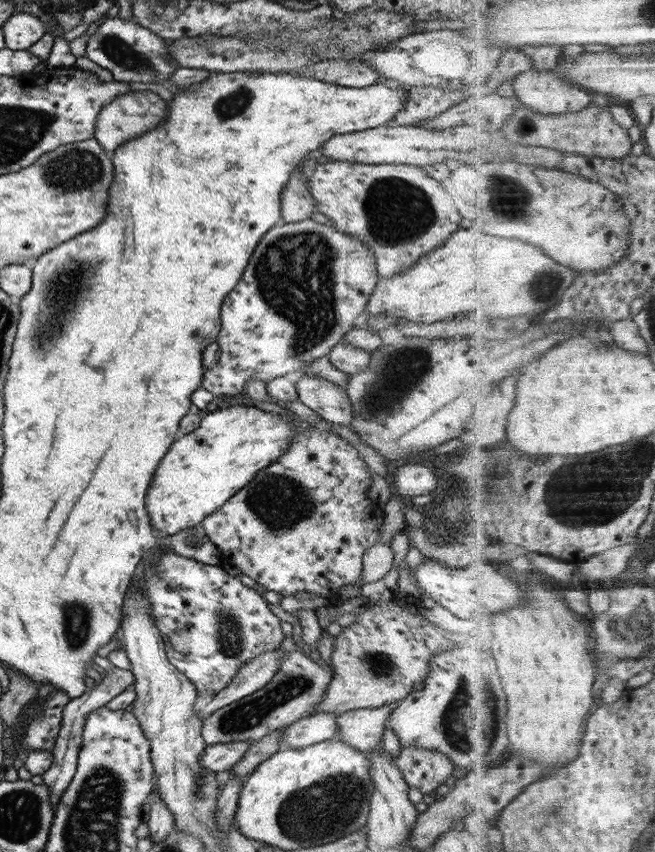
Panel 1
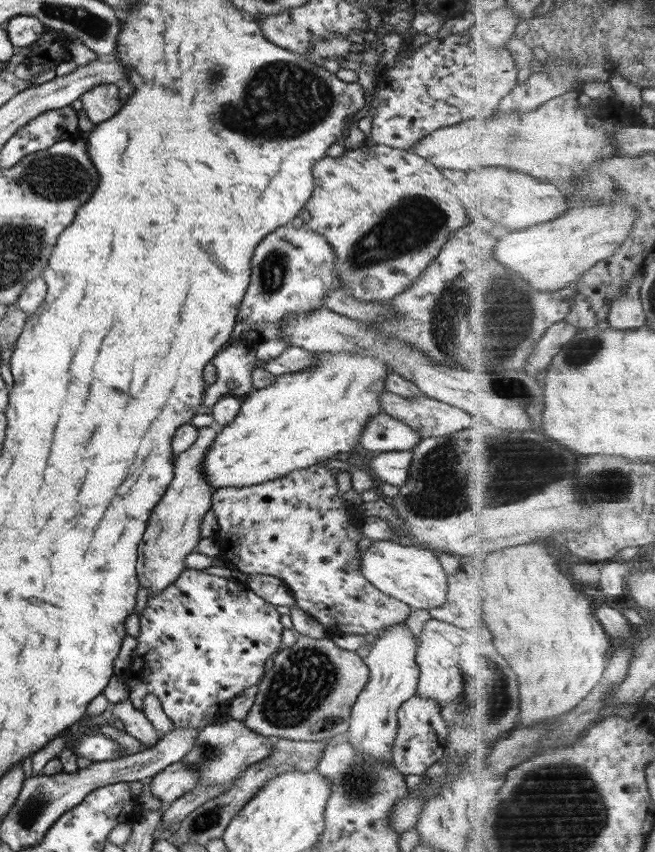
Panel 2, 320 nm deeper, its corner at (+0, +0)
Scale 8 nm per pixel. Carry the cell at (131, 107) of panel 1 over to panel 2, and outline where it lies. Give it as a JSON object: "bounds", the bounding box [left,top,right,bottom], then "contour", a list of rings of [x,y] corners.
{"bounds":[78,83,121,125],"contour":[[[113,83],[92,86],[78,99],[81,101],[81,109],[85,111],[87,118],[93,125],[109,120],[121,108],[117,89]]]}

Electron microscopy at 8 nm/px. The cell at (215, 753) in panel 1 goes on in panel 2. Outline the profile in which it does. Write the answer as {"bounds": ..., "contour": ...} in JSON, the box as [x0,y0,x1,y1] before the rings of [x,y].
{"bounds":[147,761,198,802],"contour":[[[180,761],[169,764],[147,781],[150,793],[161,800],[171,802],[189,792],[198,784],[198,774]]]}

